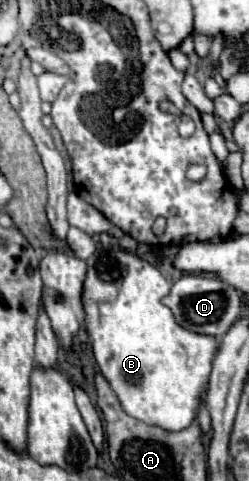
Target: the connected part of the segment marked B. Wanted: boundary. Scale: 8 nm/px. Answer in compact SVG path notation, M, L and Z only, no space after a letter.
M122 248L96 250L88 262L88 272L82 288L82 308L84 308L84 328L90 336L94 358L100 372L110 382L110 388L120 398L124 412L146 424L158 424L160 428L178 432L184 430L198 412L198 398L202 396L202 386L208 382L212 358L216 352L216 340L212 336L202 336L188 332L178 326L170 308L166 308L160 298L170 292L170 282L154 268L150 262L130 254Z

